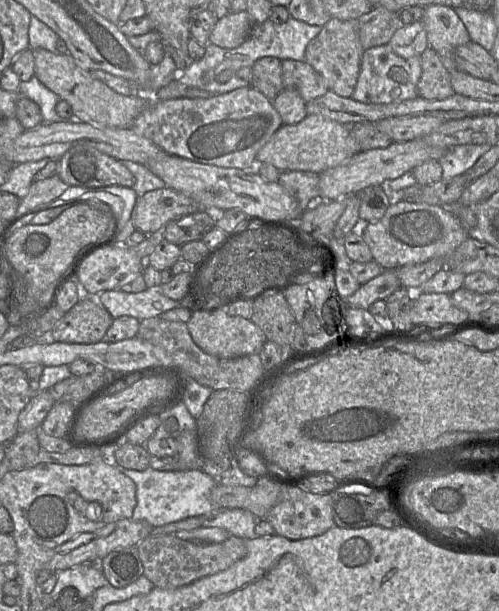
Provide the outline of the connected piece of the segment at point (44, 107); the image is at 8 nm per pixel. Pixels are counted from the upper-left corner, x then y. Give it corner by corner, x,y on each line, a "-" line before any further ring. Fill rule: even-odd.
35,76
28,81
21,81
18,93
34,101
39,106
43,123
77,120
74,117
73,119
62,119
57,114
55,107
61,100
60,97
45,87

